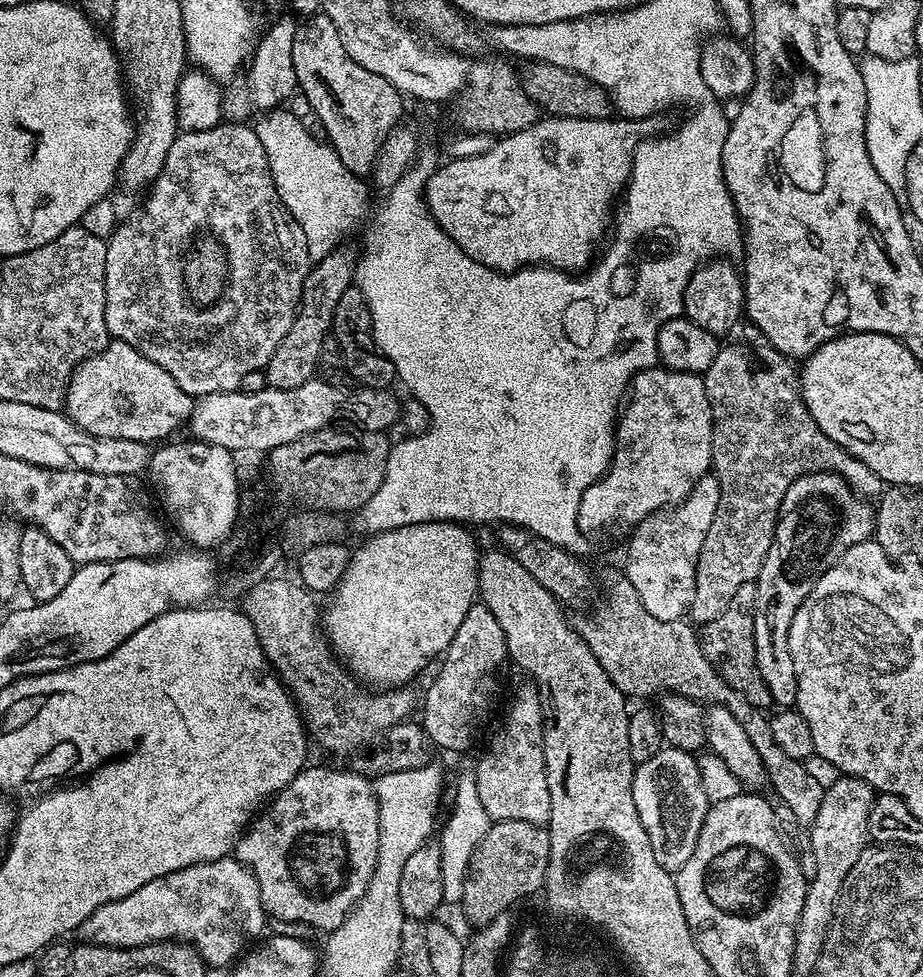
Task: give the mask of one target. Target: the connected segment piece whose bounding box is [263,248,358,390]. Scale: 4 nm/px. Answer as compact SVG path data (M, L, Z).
M336 248L333 252L326 253L317 264L315 261L309 267L300 299L300 309L296 311L290 330L286 330L286 338L278 342L278 350L274 350L267 368L263 369L269 388L294 390L294 386L302 386L302 382L317 375L316 363L318 354L322 354L322 342L331 333L338 298L342 298L342 294L346 294L346 290L353 287L357 263L358 256L355 251L352 253L348 248Z

